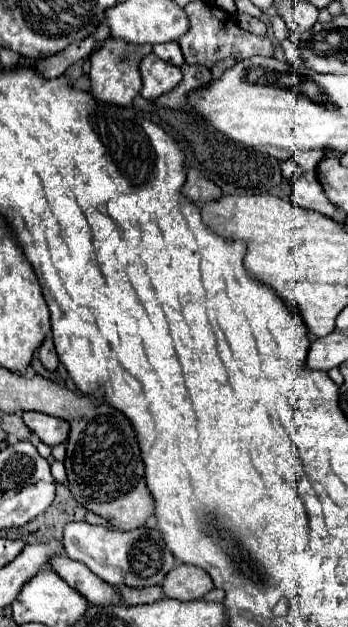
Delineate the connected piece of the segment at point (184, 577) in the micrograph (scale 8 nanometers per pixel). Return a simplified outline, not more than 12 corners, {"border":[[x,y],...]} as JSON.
{"border":[[182,563],[166,575],[166,597],[192,601],[214,589],[204,569]]}

